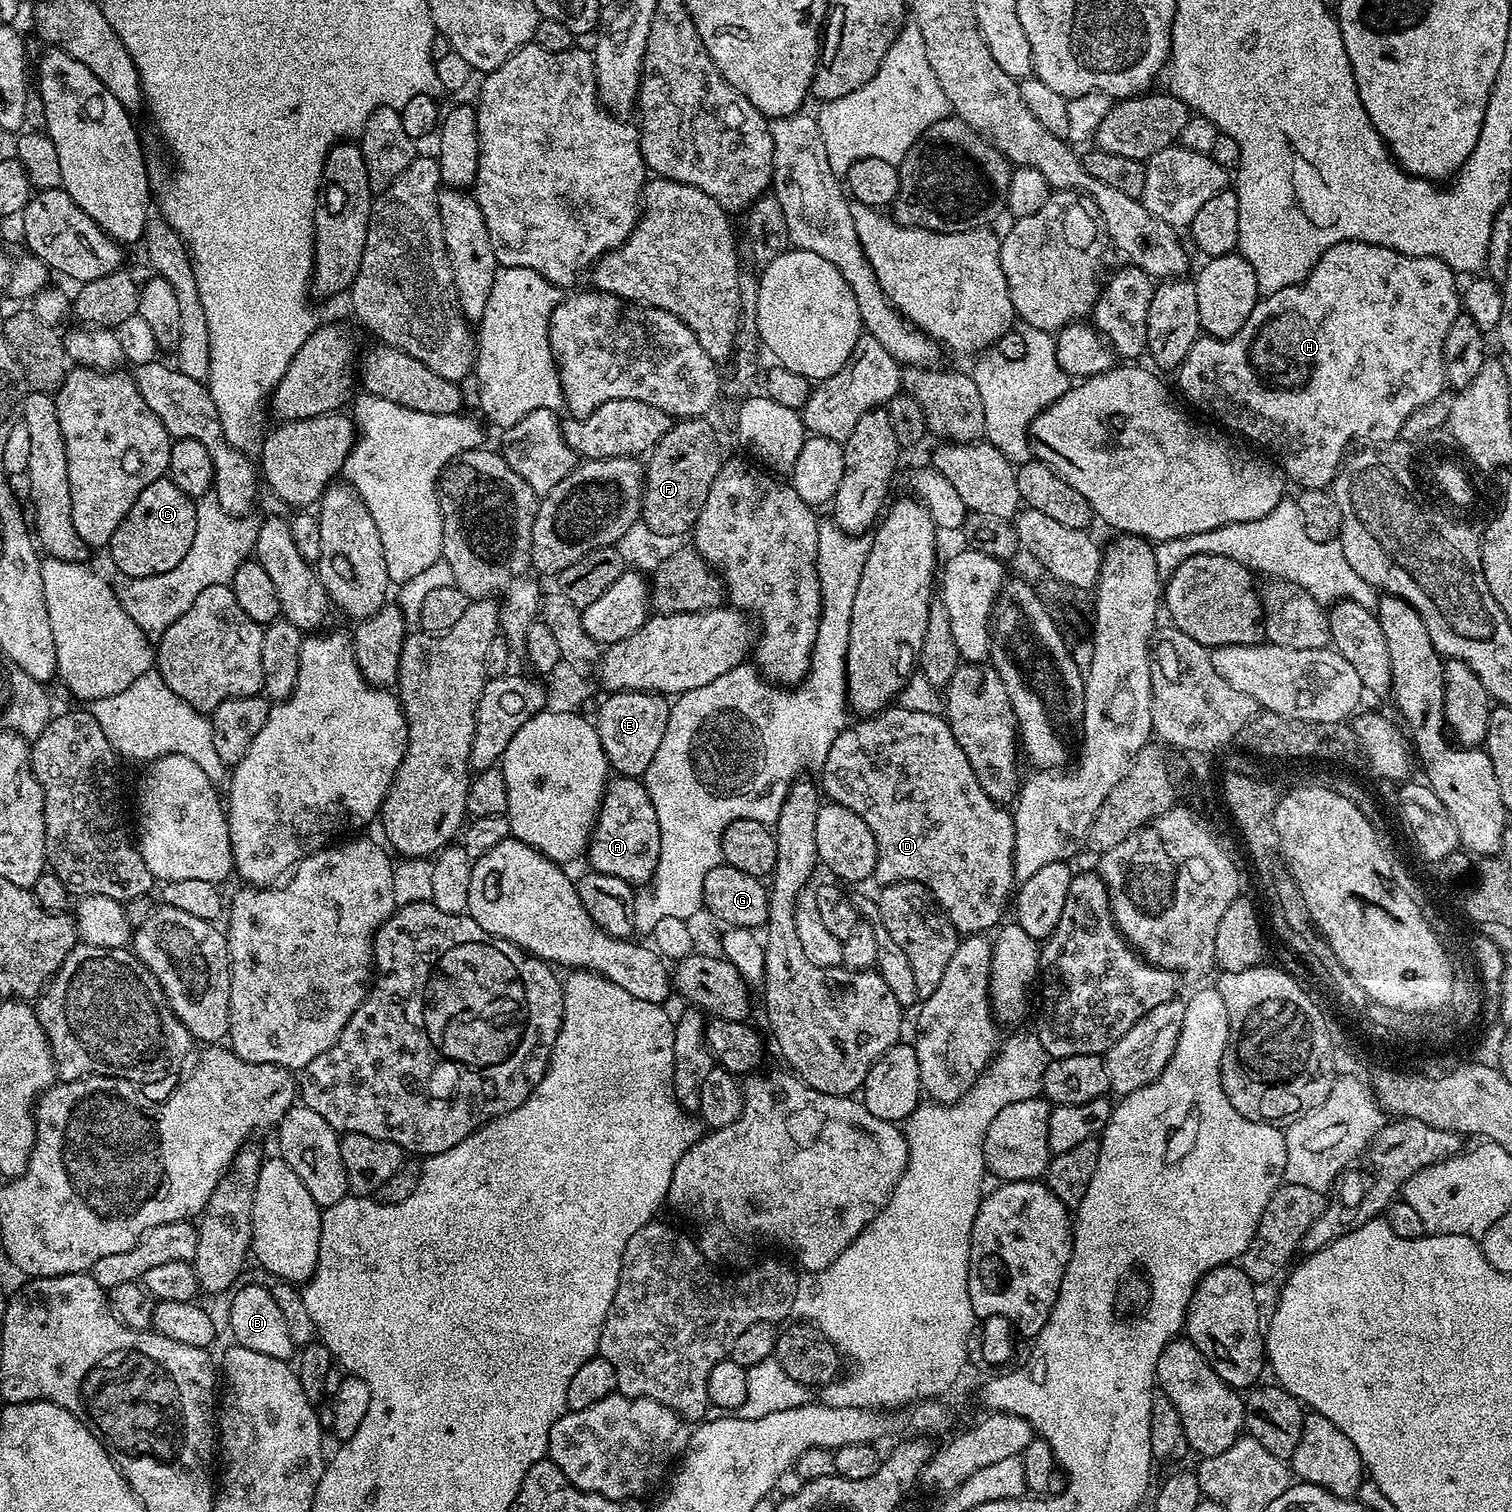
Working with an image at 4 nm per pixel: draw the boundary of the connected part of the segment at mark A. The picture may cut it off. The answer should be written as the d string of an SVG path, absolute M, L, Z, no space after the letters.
M613 775L604 786L600 806L592 825L592 835L586 845L586 860L592 863L589 864L591 871L622 878L622 882L633 886L647 884L658 866L658 854L661 850L662 838L658 830L658 814L654 810L654 802L643 783L634 776Z

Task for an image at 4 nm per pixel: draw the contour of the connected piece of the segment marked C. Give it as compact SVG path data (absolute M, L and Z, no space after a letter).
M170 478L155 480L138 494L134 506L130 506L130 514L122 518L106 548L112 551L112 560L121 577L137 580L161 576L174 570L174 566L186 558L186 550L190 550L190 542L194 542L195 529L196 504L193 497L182 494Z

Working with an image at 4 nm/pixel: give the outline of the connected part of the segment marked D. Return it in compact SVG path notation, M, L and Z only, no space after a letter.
M889 706L884 711L876 713L875 716L860 718L857 721L857 724L849 723L844 727L838 734L838 738L834 738L834 742L830 746L830 754L826 754L822 765L822 771L824 771L822 792L831 803L840 804L846 810L858 814L858 818L862 818L862 822L866 822L866 826L870 826L870 830L876 839L874 880L877 880L877 885L883 886L897 884L903 880L917 880L918 883L928 887L933 900L940 905L943 911L948 913L948 918L957 932L961 934L984 934L989 931L987 928L994 927L993 929L995 929L1001 923L1000 915L1003 914L1004 907L1007 904L1009 907L1010 897L1013 895L1014 885L1017 883L1014 860L1016 822L1013 813L1007 807L991 800L986 794L986 790L982 790L982 786L974 774L974 766L970 766L970 758L966 758L962 746L958 746L948 721L943 715L935 716L918 710L906 710L899 706Z

